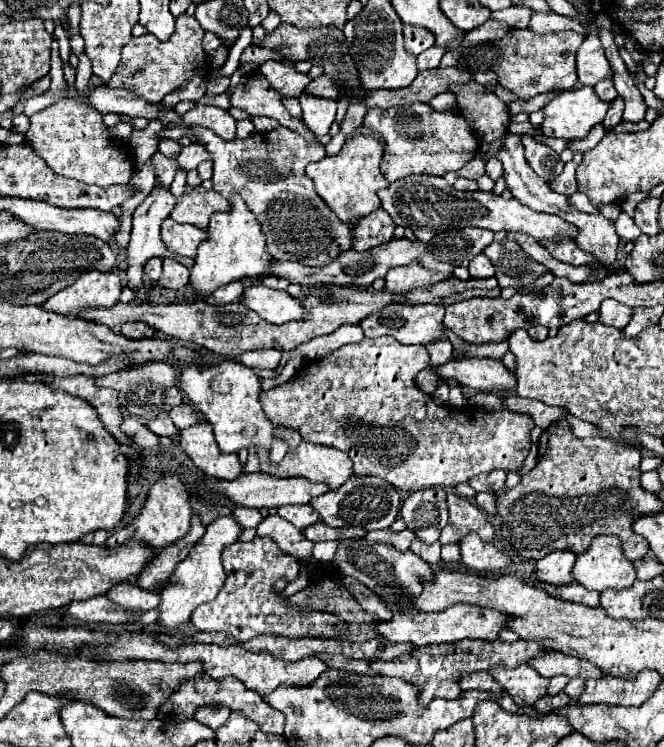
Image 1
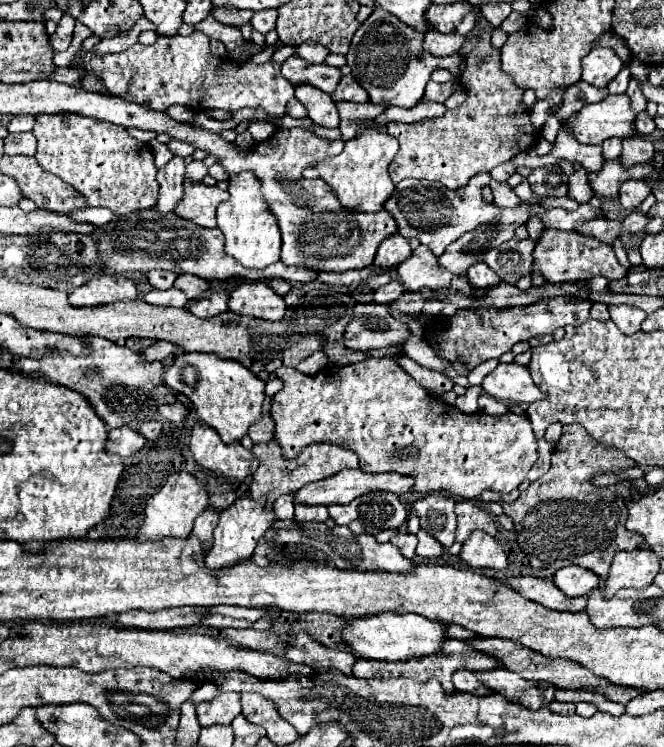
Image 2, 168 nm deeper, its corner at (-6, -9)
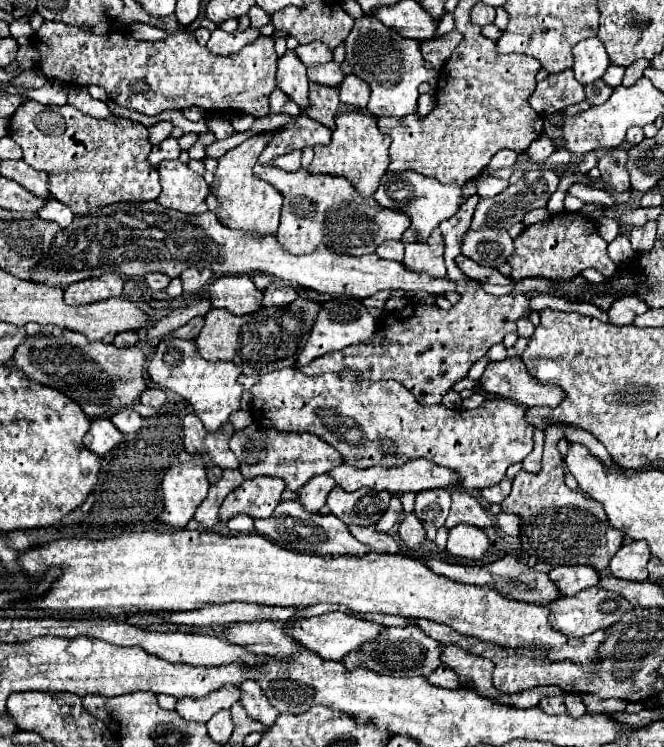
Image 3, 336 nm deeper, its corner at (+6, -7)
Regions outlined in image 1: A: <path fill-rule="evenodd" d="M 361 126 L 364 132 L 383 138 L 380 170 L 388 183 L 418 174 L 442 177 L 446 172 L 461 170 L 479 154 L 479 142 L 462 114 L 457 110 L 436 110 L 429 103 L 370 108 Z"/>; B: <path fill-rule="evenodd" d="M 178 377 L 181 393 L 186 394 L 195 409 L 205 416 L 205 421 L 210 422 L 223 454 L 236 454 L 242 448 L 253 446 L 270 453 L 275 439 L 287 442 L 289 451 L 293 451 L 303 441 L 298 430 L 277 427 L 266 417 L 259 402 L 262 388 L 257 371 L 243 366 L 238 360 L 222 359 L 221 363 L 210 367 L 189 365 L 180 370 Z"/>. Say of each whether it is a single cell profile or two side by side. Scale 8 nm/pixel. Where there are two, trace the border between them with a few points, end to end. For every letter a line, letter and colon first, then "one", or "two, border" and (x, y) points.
A: one
B: one

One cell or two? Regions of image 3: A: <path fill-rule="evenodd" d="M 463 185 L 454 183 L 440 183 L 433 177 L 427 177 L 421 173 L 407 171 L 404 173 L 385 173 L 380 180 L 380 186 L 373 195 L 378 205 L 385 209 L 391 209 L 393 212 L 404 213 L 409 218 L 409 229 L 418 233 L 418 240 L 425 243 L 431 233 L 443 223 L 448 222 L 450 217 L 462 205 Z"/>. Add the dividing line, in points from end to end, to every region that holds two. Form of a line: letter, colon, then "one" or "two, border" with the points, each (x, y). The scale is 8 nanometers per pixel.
A: one

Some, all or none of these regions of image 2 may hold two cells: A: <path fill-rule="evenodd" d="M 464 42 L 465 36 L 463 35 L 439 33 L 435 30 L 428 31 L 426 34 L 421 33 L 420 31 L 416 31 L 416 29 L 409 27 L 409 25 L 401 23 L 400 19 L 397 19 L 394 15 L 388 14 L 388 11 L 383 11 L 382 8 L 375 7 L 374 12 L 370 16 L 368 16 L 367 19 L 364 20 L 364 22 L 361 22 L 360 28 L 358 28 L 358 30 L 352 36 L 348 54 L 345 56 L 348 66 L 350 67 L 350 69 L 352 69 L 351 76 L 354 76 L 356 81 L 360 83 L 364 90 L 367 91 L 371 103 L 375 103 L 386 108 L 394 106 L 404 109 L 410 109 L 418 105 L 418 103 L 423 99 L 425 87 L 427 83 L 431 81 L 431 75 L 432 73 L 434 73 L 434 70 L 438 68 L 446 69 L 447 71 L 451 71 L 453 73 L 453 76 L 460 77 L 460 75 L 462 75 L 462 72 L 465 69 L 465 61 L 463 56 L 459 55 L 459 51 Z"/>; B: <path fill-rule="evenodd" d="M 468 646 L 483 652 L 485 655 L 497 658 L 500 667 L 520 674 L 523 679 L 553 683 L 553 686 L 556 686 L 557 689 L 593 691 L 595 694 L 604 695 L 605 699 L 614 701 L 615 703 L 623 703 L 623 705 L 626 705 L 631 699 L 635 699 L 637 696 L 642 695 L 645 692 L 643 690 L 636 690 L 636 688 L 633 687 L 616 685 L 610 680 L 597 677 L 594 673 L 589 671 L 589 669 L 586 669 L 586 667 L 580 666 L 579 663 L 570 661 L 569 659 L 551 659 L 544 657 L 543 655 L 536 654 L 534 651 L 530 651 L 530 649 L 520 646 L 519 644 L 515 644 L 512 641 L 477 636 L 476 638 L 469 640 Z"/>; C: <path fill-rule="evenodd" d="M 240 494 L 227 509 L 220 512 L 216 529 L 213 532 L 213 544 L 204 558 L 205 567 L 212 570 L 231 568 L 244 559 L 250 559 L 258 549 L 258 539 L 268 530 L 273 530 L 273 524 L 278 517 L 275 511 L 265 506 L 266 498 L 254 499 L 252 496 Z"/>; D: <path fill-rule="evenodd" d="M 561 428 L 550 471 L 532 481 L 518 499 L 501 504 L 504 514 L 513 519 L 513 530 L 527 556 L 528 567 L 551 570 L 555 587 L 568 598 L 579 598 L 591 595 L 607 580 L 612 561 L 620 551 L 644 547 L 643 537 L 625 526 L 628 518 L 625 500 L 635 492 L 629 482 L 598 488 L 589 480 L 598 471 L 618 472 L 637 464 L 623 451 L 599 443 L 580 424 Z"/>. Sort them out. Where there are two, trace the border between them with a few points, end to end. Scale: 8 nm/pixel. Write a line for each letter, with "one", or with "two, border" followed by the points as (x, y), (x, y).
A: two, border (425, 34), (422, 47), (427, 52), (437, 56), (458, 54)
B: one
C: one
D: two, border (553, 572), (562, 566), (576, 564), (592, 570), (602, 580)

